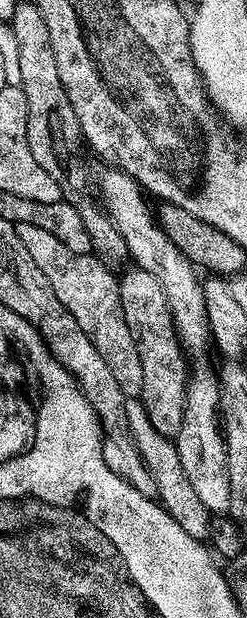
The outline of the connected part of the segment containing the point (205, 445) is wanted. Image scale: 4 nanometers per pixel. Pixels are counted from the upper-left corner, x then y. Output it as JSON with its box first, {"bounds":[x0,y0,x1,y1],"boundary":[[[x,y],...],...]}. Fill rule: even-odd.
{"bounds":[99,169,231,513],"boundary":[[[109,169],[101,179],[99,199],[115,229],[123,233],[130,260],[140,270],[151,273],[151,277],[155,277],[155,281],[163,285],[163,293],[167,293],[167,301],[173,314],[173,327],[177,330],[177,338],[181,341],[188,366],[191,368],[191,378],[185,385],[185,408],[181,427],[175,432],[177,452],[183,461],[188,480],[206,509],[211,513],[228,512],[231,501],[229,458],[225,437],[219,426],[222,380],[218,373],[216,375],[213,372],[213,363],[209,360],[211,336],[202,276],[198,268],[173,244],[171,237],[161,227],[155,218],[154,208],[149,208],[150,200],[146,192],[132,176],[126,175],[120,169]]]}

